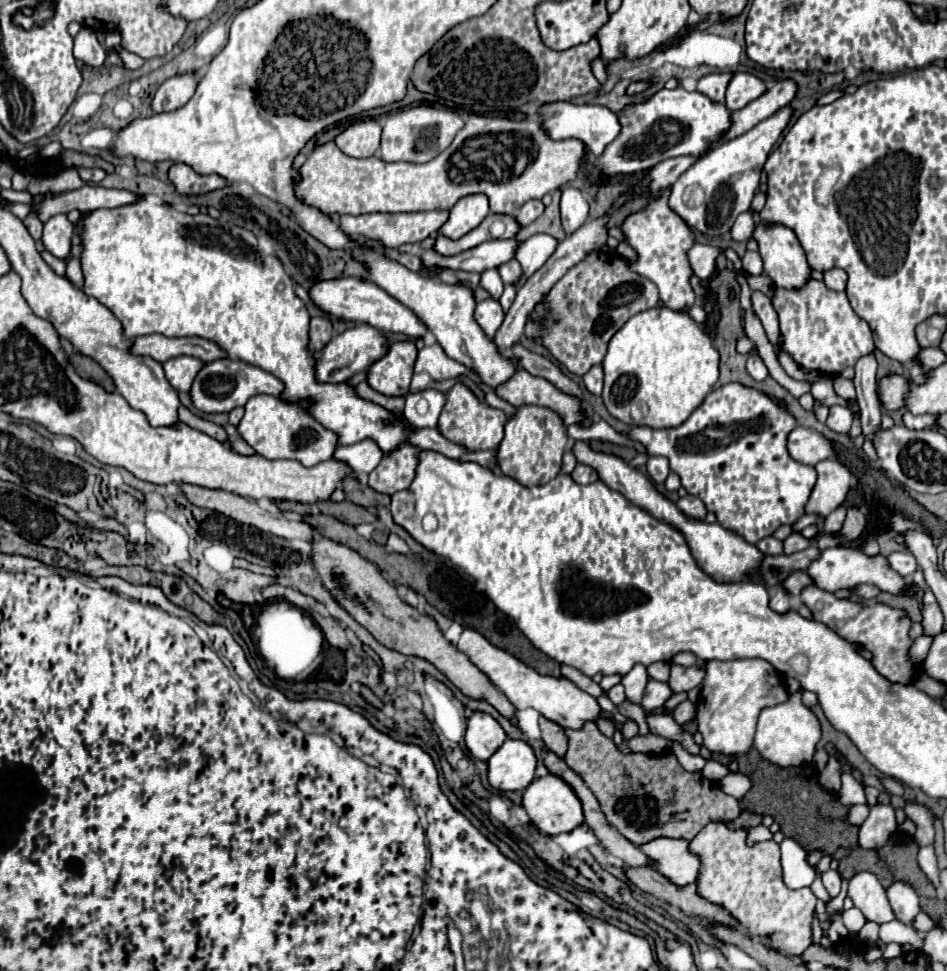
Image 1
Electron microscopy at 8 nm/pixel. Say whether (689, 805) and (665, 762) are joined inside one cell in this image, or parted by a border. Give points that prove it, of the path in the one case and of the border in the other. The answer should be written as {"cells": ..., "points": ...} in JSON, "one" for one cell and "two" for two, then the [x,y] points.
{"cells":"one","points":[[679,783]]}

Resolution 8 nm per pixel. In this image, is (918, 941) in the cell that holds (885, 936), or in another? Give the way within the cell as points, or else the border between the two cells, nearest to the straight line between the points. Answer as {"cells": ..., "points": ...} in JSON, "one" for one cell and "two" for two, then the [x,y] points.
{"cells":"one","points":[[902,934]]}

